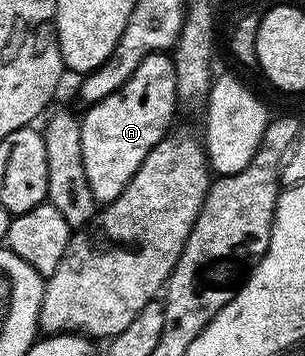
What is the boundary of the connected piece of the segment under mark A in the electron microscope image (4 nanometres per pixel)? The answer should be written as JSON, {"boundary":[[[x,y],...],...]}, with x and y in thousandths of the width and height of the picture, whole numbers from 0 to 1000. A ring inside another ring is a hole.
{"boundary":[[[508,146],[479,163],[466,163],[466,185],[426,208],[426,219],[374,264],[334,275],[321,289],[298,295],[285,306],[289,317],[262,337],[262,374],[269,376],[269,466],[282,472],[282,500],[295,517],[295,534],[308,545],[318,576],[354,573],[439,500],[452,466],[505,421],[505,410],[551,379],[567,357],[564,323],[584,306],[577,278],[577,222],[570,219],[570,185],[564,160],[551,146]]]}

